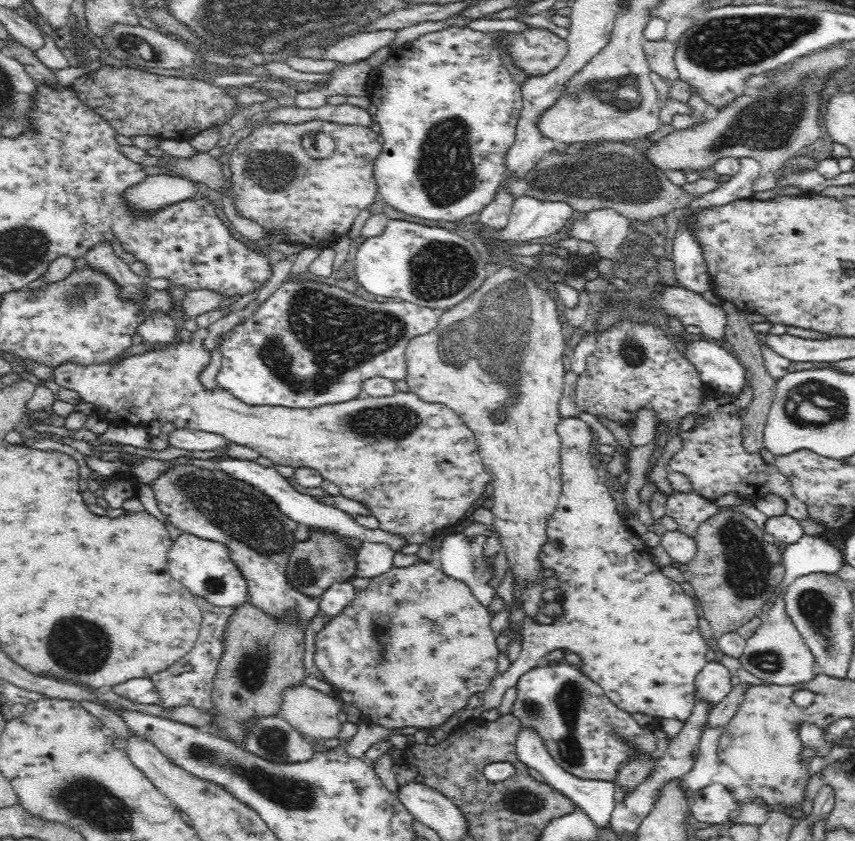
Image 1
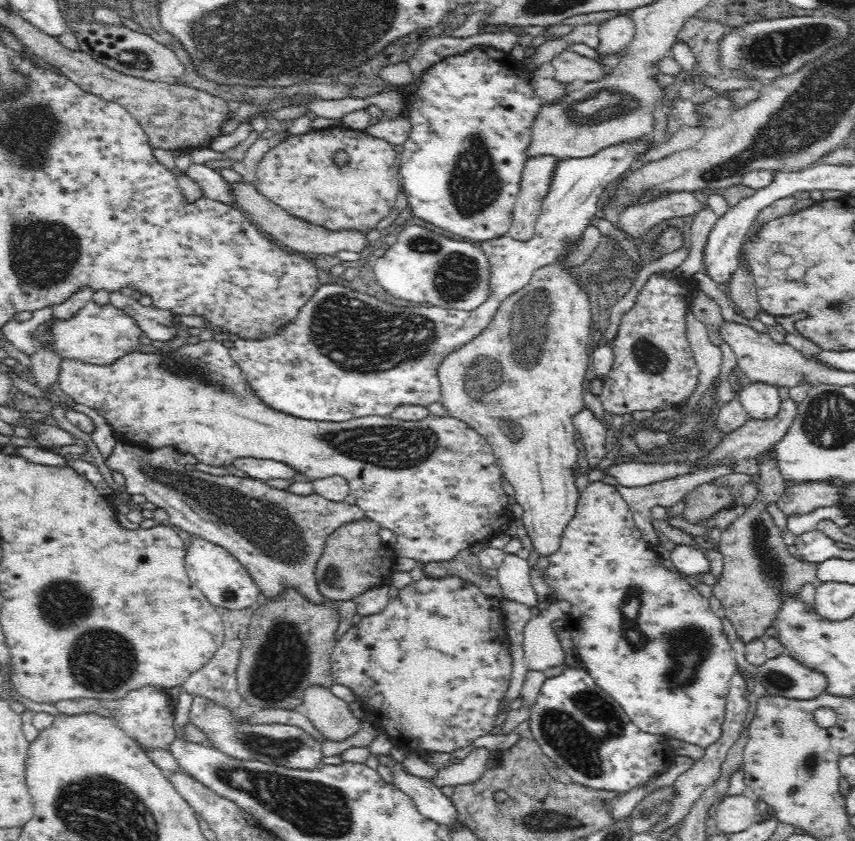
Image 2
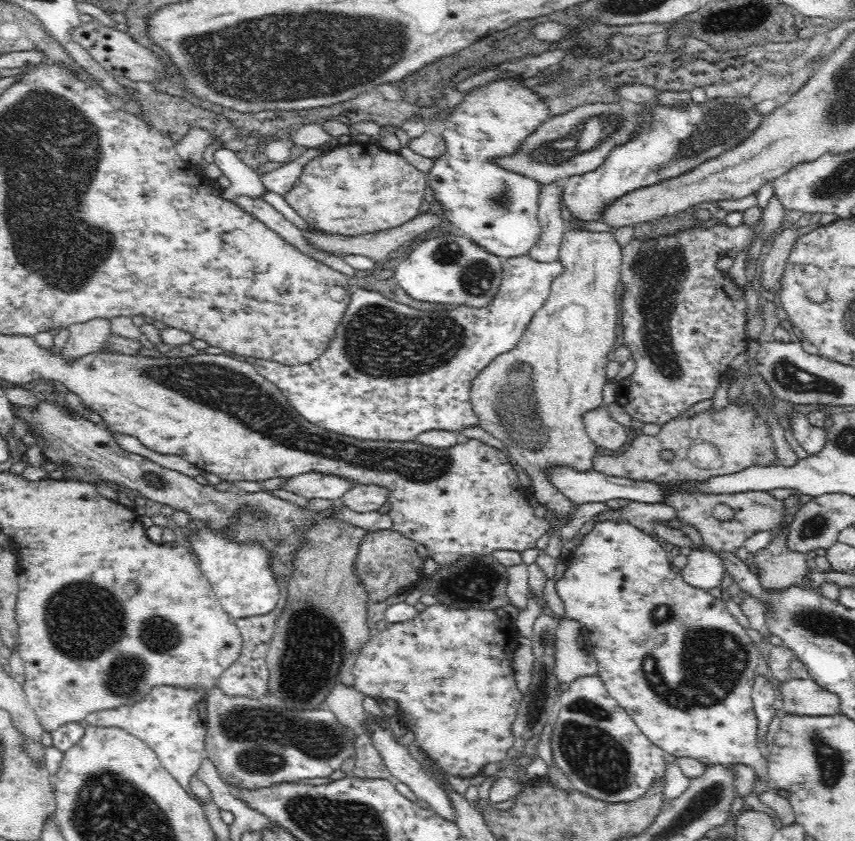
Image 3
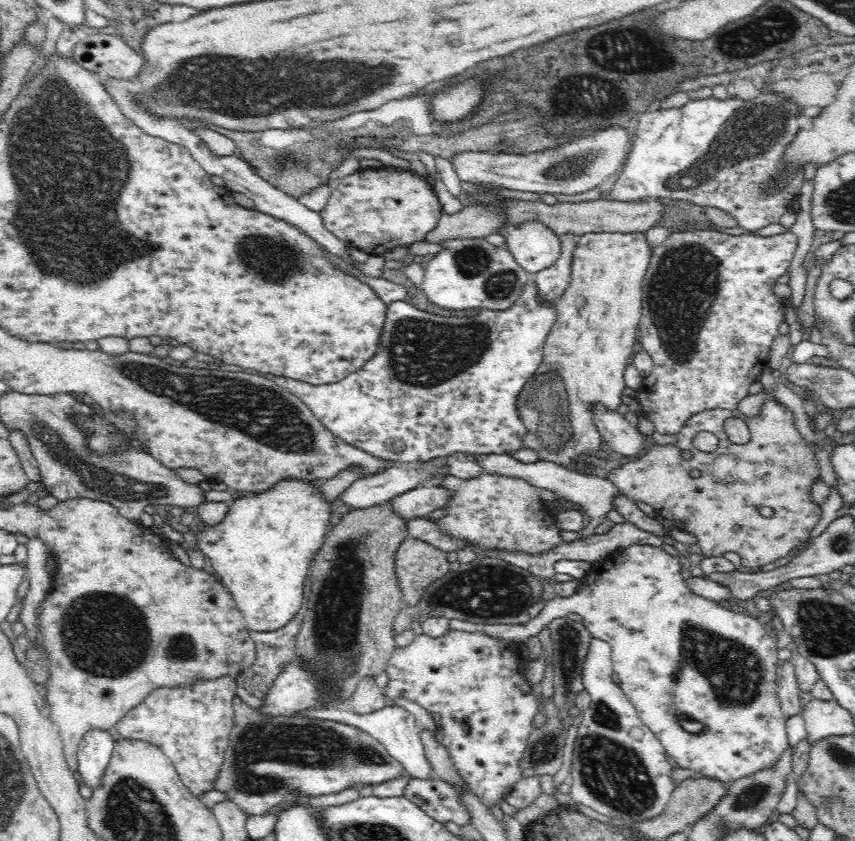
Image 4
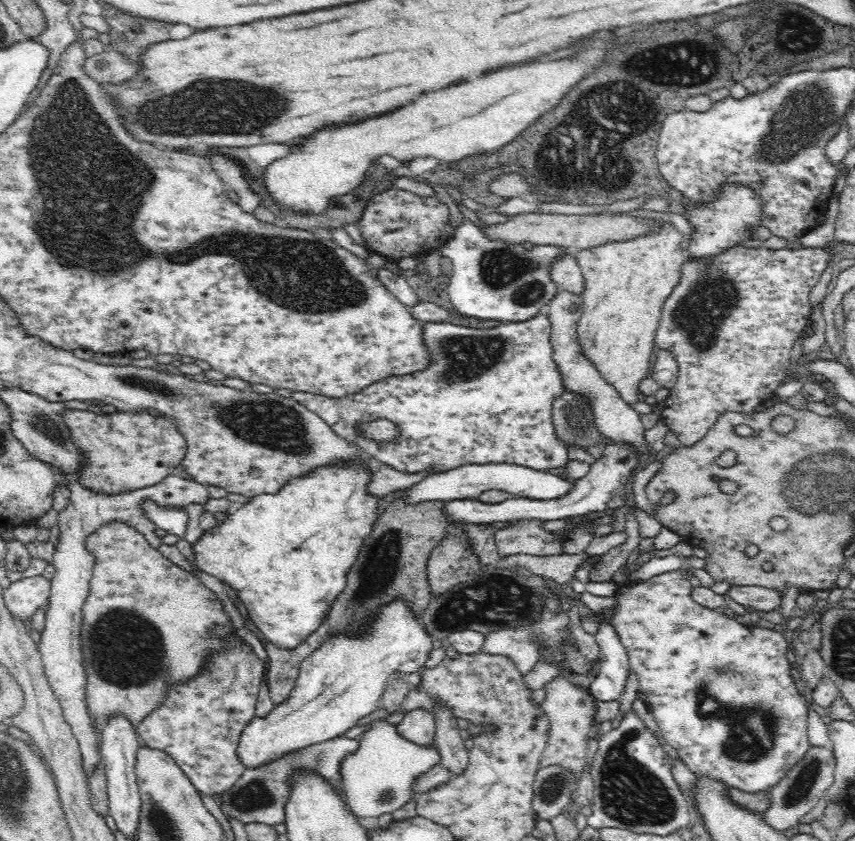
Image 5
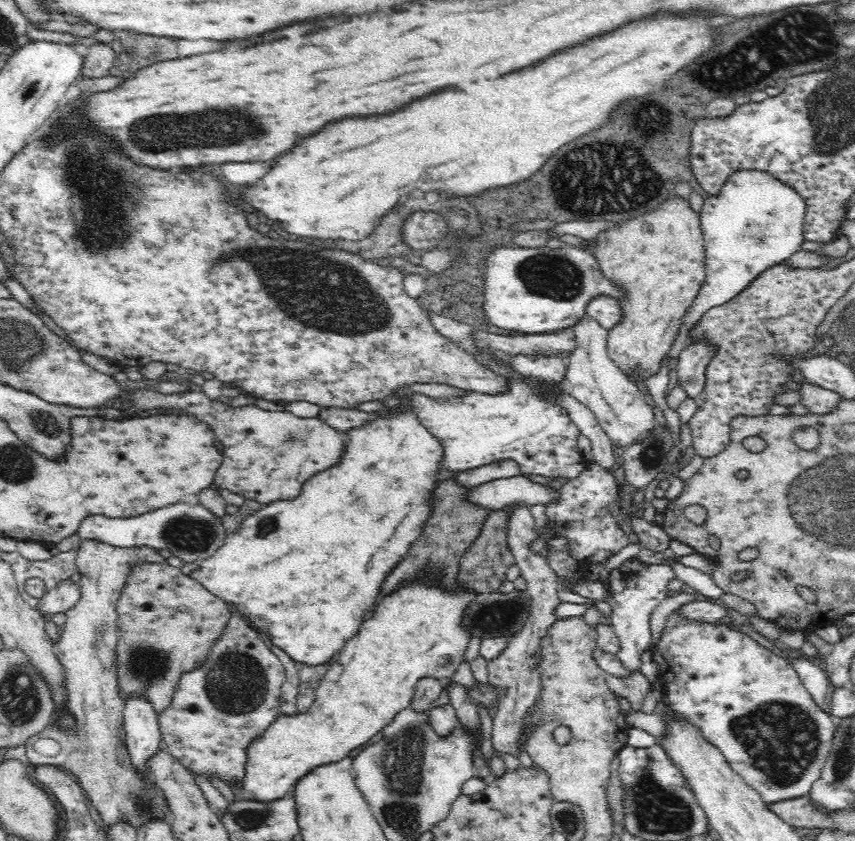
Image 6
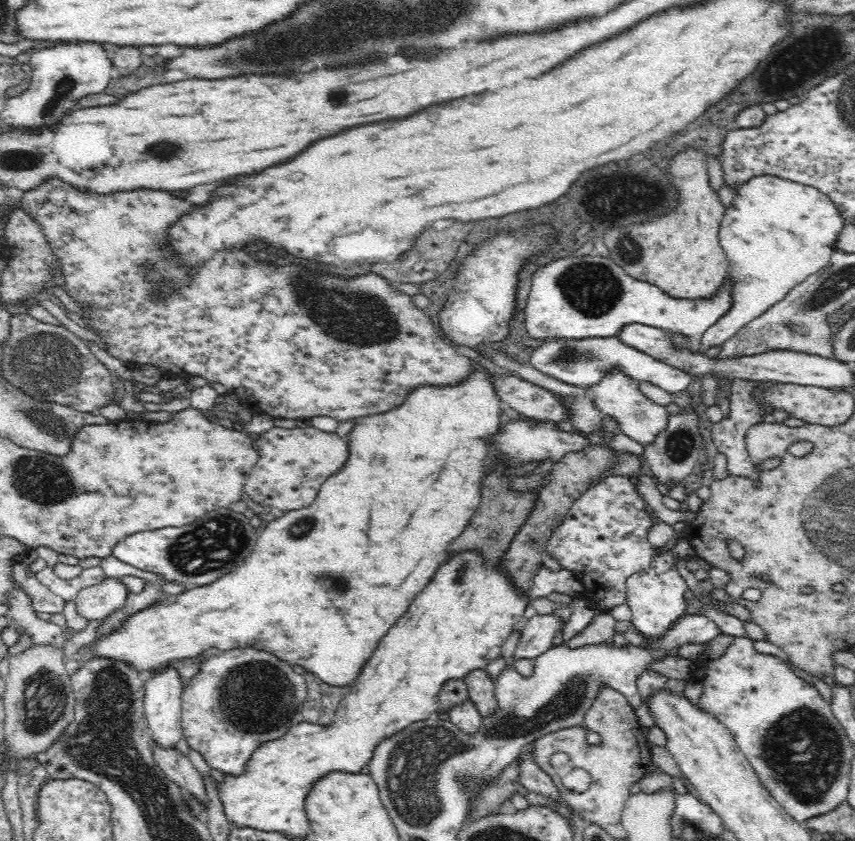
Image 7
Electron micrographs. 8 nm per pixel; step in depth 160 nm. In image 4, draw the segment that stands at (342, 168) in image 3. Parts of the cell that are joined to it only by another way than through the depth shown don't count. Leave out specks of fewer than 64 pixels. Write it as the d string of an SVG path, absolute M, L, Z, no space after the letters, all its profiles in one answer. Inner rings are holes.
M392 166L376 168L376 186L360 186L372 184L372 172L374 170L360 170L336 178L328 188L326 204L315 212L321 223L336 238L369 254L376 254L378 246L421 241L423 235L436 226L438 215L442 213L434 189L414 170L408 172Z

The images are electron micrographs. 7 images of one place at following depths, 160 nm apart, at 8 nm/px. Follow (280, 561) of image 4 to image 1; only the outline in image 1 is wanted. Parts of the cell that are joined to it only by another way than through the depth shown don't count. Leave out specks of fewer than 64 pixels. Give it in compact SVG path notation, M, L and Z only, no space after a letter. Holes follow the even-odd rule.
M192 533L180 534L171 540L167 550L166 572L195 596L218 607L234 607L248 602L247 584L236 564L230 559L230 551L222 541L198 537Z

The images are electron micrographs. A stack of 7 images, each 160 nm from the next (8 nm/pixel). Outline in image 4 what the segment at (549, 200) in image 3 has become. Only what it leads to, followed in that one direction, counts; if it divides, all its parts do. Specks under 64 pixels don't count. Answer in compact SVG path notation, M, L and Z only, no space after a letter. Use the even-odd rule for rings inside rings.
M572 232L557 234L557 237L559 253L556 260L530 274L533 281L538 285L538 289L542 291L542 297L554 302L557 302L568 284L571 273L571 256L578 240L578 237Z

